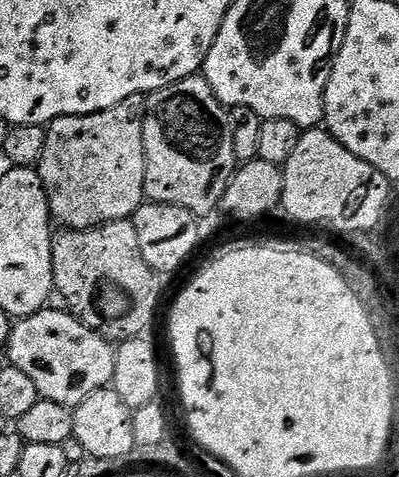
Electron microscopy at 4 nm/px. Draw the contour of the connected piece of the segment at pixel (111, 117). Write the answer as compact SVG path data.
M137 93L124 103L108 111L79 117L61 117L50 122L46 129L44 155L40 155L36 166L46 201L50 205L50 216L59 226L68 229L91 229L104 223L125 221L133 218L134 212L147 200L145 195L145 143L142 120L146 113L143 94Z

